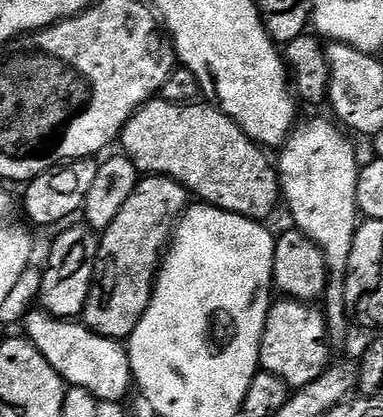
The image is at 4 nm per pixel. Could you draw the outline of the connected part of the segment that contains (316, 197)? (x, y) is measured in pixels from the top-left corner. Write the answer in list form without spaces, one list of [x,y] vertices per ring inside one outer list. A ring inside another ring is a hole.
[[[308,120],[304,128],[297,127],[293,131],[279,149],[278,175],[282,200],[286,208],[288,204],[288,212],[296,223],[293,224],[295,231],[305,232],[326,258],[328,288],[322,297],[322,311],[328,321],[329,337],[336,341],[347,334],[350,325],[344,279],[350,250],[354,250],[354,234],[362,220],[356,201],[362,164],[356,161],[356,152],[347,140],[345,129],[328,120]]]

